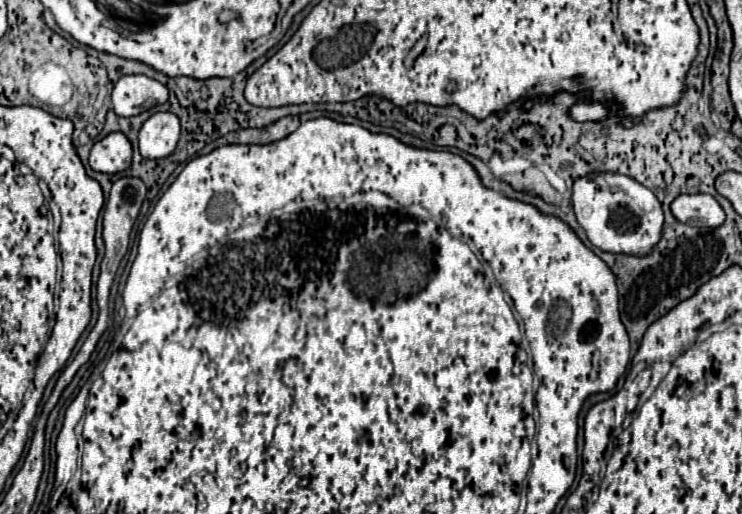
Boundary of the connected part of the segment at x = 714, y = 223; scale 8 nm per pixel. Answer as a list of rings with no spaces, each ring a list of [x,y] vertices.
[[[706,193],[678,195],[670,203],[670,211],[680,223],[694,227],[718,227],[724,223],[722,207],[712,195]]]

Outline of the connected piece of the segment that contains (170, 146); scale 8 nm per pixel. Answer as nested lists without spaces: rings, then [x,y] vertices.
[[[172,111],[150,115],[140,127],[140,153],[146,159],[168,157],[180,139],[180,119]]]

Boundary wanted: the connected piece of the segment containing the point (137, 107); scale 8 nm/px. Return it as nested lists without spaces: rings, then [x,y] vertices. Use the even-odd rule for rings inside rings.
[[[124,75],[116,81],[112,91],[114,111],[122,117],[138,115],[164,101],[168,101],[166,85],[146,75]]]

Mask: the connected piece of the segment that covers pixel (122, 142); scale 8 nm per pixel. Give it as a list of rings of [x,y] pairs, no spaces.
[[[114,131],[96,141],[90,151],[90,167],[102,173],[124,171],[132,161],[132,145],[124,133]]]

